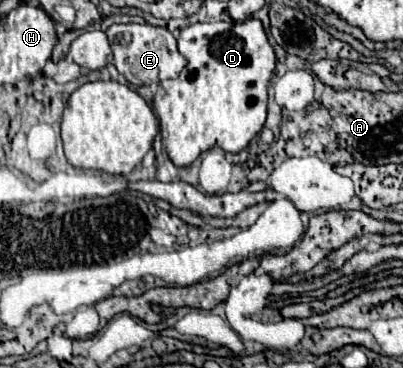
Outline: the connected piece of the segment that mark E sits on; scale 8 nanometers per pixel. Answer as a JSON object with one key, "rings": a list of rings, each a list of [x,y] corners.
{"rings":[[[148,23],[136,25],[112,25],[108,31],[108,41],[114,51],[114,65],[120,75],[124,75],[132,85],[152,85],[164,79],[174,79],[184,69],[186,59],[176,49],[176,39],[170,31],[162,27],[152,27]]]}

